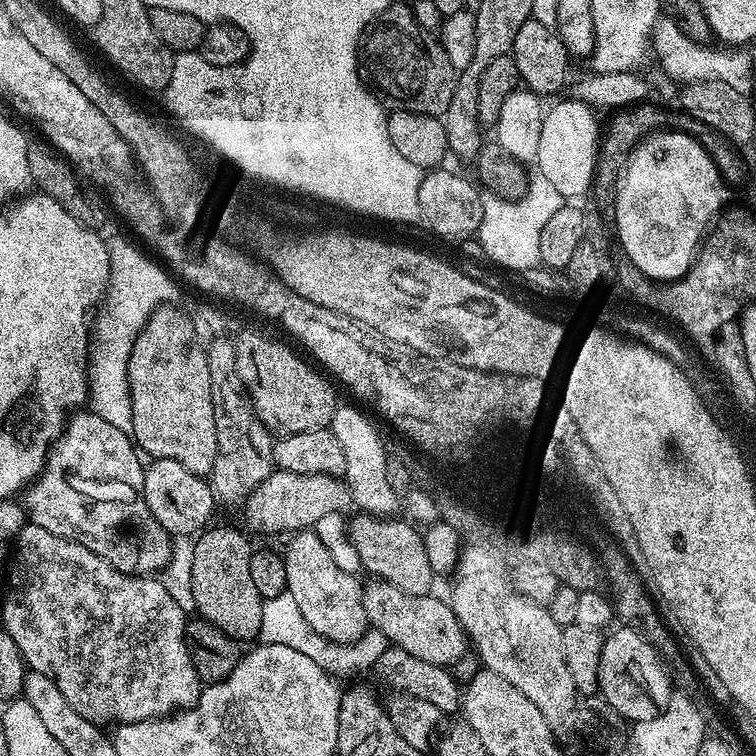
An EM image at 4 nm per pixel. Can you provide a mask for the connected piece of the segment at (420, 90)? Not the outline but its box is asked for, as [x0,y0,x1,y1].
[362,2,458,117]

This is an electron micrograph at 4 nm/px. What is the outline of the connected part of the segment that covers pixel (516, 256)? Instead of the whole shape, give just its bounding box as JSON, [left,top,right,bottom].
[476,176,566,272]

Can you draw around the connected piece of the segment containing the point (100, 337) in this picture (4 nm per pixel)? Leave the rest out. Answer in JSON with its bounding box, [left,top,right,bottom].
[88,236,176,431]

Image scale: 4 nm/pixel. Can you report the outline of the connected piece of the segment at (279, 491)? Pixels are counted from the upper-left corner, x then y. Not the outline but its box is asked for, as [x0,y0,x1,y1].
[242,470,352,534]

